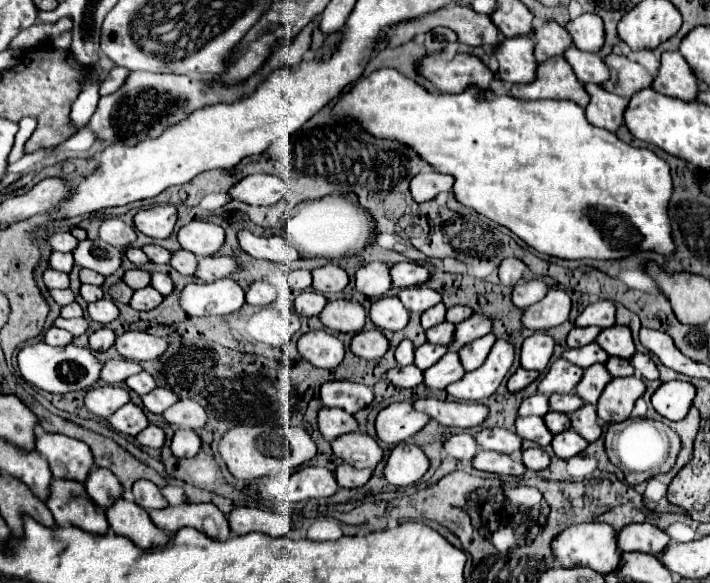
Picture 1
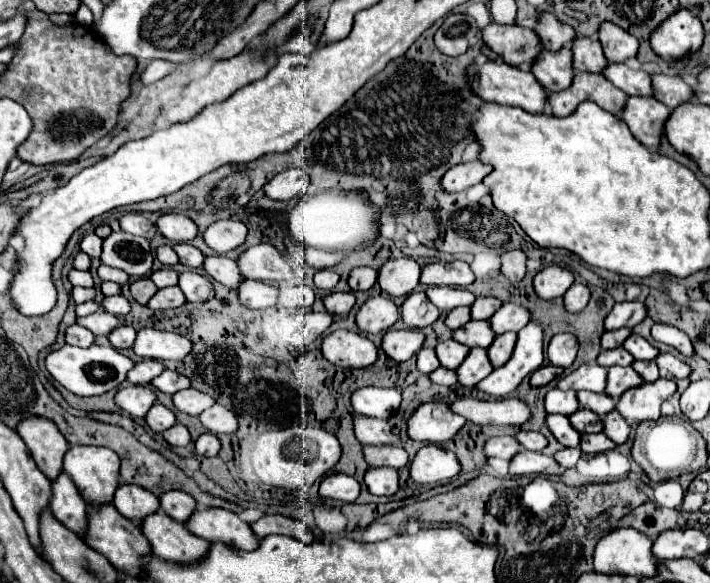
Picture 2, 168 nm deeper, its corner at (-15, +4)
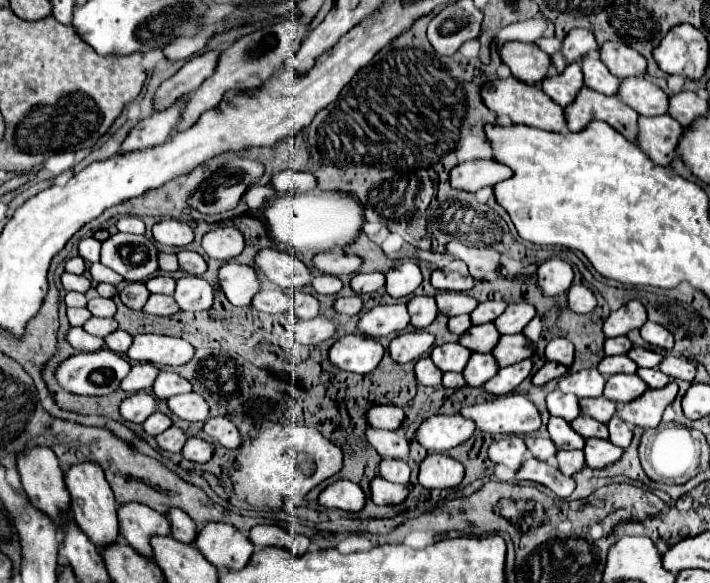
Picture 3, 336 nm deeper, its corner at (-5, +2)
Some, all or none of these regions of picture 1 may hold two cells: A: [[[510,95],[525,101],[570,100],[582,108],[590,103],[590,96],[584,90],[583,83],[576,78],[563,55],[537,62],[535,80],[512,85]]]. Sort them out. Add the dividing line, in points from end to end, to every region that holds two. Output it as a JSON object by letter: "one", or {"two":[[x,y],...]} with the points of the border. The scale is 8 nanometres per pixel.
{"A":"one"}

